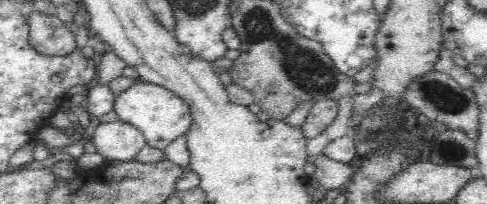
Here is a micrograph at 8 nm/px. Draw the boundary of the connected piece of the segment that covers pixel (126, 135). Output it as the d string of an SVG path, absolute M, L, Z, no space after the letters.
M120 120L99 124L91 141L103 159L119 162L135 162L147 144L139 129Z

